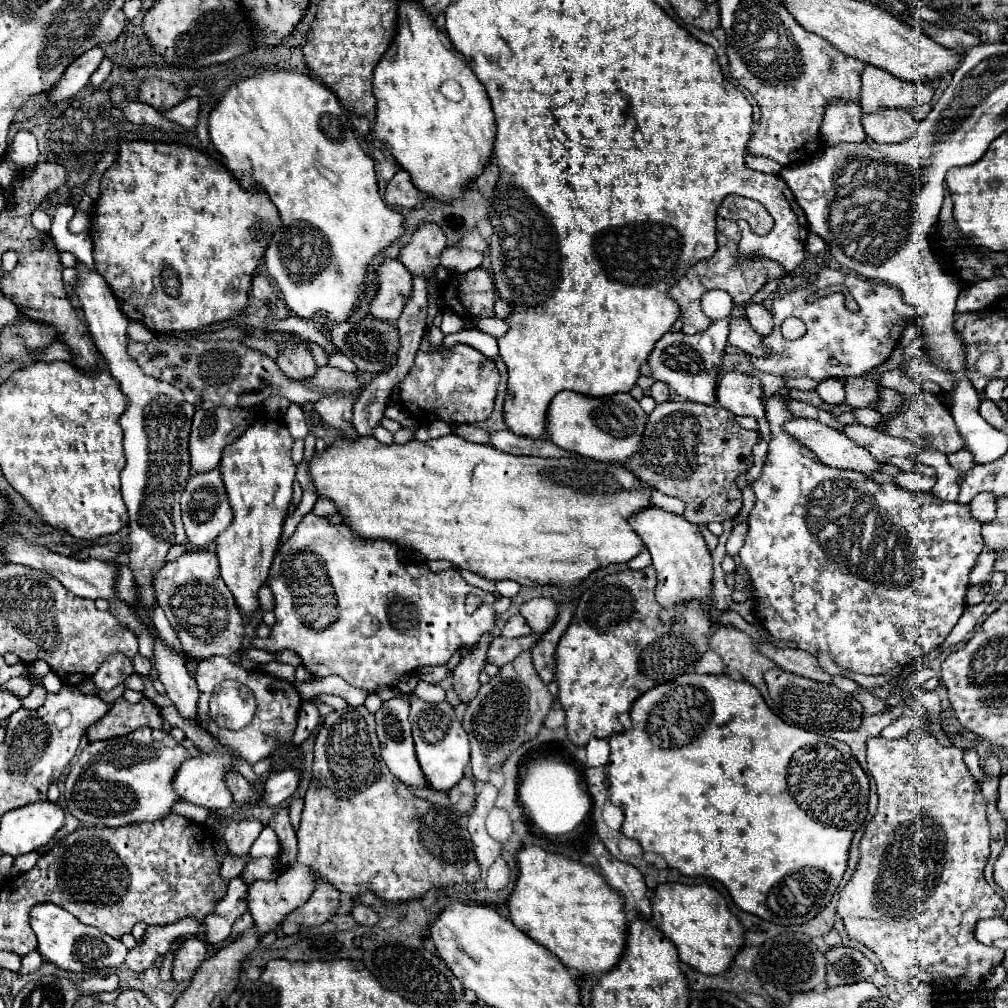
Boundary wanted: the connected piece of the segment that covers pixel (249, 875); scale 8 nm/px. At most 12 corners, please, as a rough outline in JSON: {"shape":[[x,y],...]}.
{"shape":[[275,858],[249,860],[243,880],[275,880]]}

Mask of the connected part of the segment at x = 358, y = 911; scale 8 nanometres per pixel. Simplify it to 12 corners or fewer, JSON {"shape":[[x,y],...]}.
{"shape":[[353,900],[351,916],[359,924],[379,922],[377,912],[359,900]]}

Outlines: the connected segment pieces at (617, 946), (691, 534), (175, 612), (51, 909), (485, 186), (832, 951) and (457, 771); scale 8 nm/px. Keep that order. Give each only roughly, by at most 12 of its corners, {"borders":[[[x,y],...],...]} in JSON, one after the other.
{"borders":[[[517,852],[509,920],[567,968],[625,948],[621,896],[591,866]],[[659,506],[631,528],[651,552],[661,606],[709,606],[713,566],[699,528]],[[187,552],[155,576],[189,658],[229,656],[243,620],[217,556]],[[53,904],[31,910],[45,962],[65,972],[121,968],[121,940]],[[493,162],[475,178],[485,198],[493,196],[499,168]],[[857,948],[827,950],[829,986],[869,980],[877,966]],[[411,696],[417,760],[433,790],[453,788],[469,738],[447,702]]]}

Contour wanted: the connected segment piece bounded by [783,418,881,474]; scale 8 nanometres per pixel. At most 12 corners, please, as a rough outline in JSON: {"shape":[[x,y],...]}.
{"shape":[[791,418],[783,430],[821,462],[877,472],[879,462],[819,420]]}

